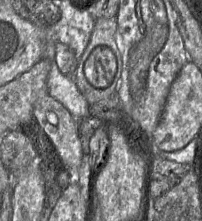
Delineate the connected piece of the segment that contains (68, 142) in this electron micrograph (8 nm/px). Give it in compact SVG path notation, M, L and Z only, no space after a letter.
M47 94L34 106L33 121L49 136L63 164L69 171L69 184L79 184L83 147L78 122L55 98Z

